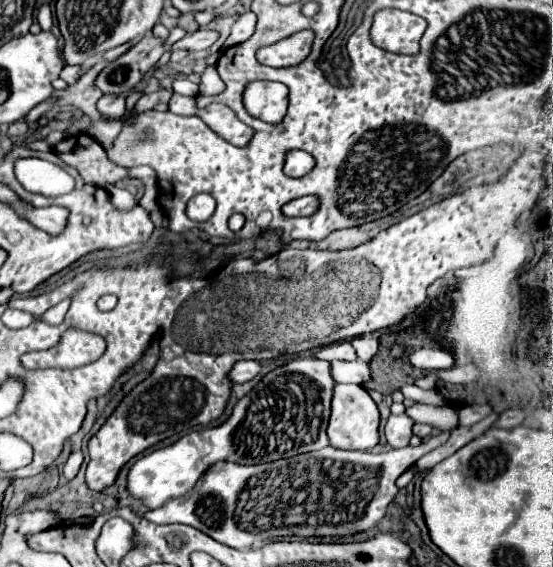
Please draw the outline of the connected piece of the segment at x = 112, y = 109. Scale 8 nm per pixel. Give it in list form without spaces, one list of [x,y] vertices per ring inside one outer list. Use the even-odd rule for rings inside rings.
[[[107,94],[101,96],[97,102],[97,110],[109,118],[117,118],[121,120],[125,116],[125,98],[123,96],[115,96],[115,94]]]

